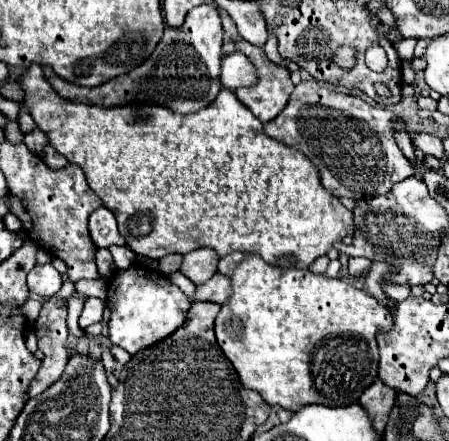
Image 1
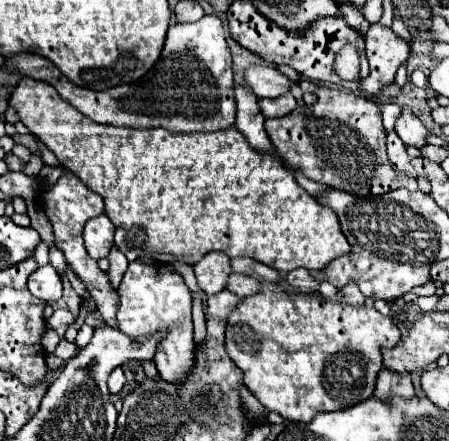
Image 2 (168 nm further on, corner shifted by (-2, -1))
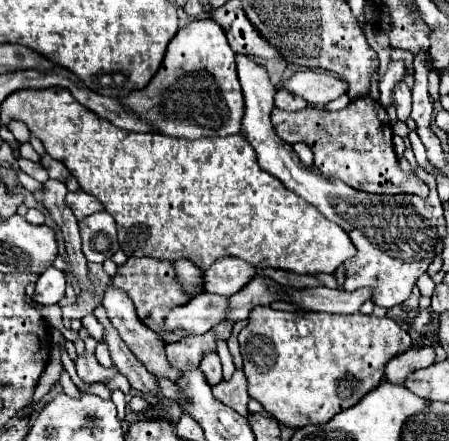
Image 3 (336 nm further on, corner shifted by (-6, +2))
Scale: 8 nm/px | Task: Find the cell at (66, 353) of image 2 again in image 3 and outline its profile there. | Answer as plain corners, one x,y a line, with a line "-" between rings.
98,343
95,350
95,355
100,365
102,365
104,368
110,368
114,366
108,348
104,343

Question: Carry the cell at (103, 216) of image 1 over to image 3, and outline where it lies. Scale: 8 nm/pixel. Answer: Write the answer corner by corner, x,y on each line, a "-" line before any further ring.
94,213
80,221
82,251
88,261
102,263
120,249
116,239
116,221
110,213

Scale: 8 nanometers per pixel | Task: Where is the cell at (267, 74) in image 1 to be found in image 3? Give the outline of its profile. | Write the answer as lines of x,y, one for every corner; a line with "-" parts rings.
278,89
276,91
276,97
274,97
274,105
278,109
284,109
284,111
298,111
302,107
306,107
308,103
302,99
302,97
296,97
284,89

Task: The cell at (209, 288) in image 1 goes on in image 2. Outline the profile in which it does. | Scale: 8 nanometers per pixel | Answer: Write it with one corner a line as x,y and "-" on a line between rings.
232,274
228,280
228,290
236,292
238,296
252,296
262,288
258,282
260,280
246,276
246,274

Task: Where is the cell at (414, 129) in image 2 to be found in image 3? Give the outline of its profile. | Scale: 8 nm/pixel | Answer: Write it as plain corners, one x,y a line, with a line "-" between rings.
400,81
394,87
394,105
398,109
398,119
406,121
412,113
412,93
410,93
410,87
404,81

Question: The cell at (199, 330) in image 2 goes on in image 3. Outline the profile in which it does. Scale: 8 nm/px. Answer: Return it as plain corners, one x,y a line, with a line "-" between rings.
216,351
204,353
200,367
202,367
202,373
206,375
206,381
210,385
218,385
222,381
222,365
220,365
220,357

